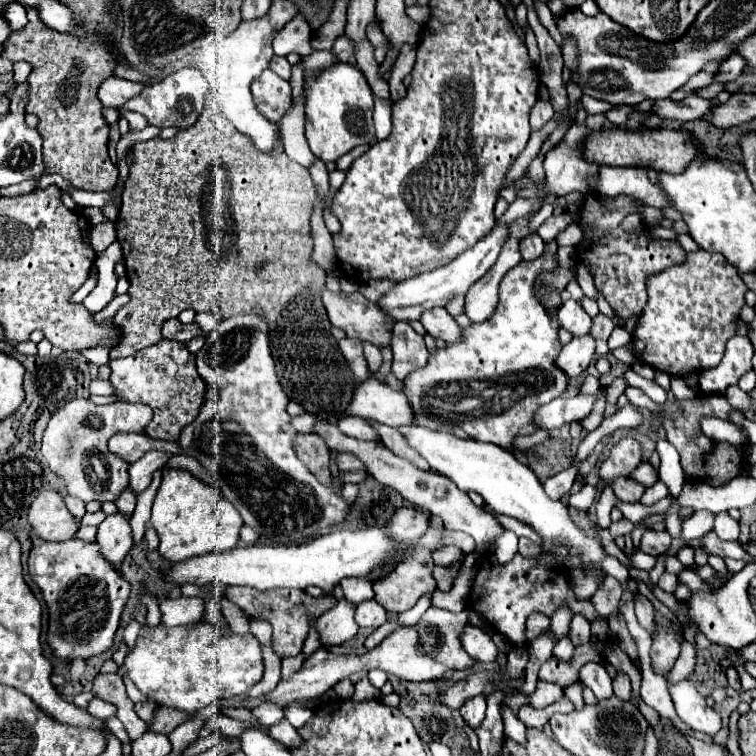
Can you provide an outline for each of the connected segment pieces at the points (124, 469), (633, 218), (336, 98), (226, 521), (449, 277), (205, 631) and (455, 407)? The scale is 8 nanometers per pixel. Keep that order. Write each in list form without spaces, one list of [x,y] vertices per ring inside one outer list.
[[[76,398],[66,402],[50,418],[48,428],[42,438],[42,456],[50,464],[50,470],[66,480],[70,496],[78,496],[84,502],[116,500],[116,496],[128,486],[128,462],[110,454],[108,440],[114,434],[124,432],[144,432],[152,420],[152,410],[146,404],[126,404],[114,402],[106,406],[96,406],[86,398]]]
[[[590,194],[584,202],[582,218],[578,222],[584,230],[584,240],[580,246],[576,246],[574,256],[576,260],[590,264],[596,288],[604,294],[622,320],[628,320],[644,310],[648,300],[646,282],[650,276],[674,264],[682,264],[686,258],[686,252],[678,246],[678,242],[654,240],[648,236],[640,220],[638,206],[640,204],[628,196],[604,198],[600,194]]]
[[[334,64],[330,68],[324,68],[316,72],[314,76],[306,76],[306,138],[310,144],[310,150],[316,158],[324,162],[336,162],[340,156],[348,154],[354,146],[368,144],[374,140],[374,122],[372,122],[372,110],[374,110],[374,94],[370,90],[370,84],[366,82],[364,74],[356,70],[352,64]]]
[[[182,468],[162,470],[162,484],[152,506],[150,524],[160,536],[158,552],[172,562],[182,562],[186,558],[210,552],[232,550],[238,546],[240,530],[244,526],[242,516],[224,496]]]
[[[496,224],[484,238],[480,238],[470,250],[460,254],[450,264],[446,264],[442,268],[436,268],[428,274],[420,274],[416,278],[402,280],[400,284],[396,284],[396,288],[392,288],[378,302],[378,306],[384,308],[394,320],[418,320],[420,312],[424,312],[426,308],[446,306],[456,294],[466,294],[468,288],[474,282],[478,282],[496,264],[498,254],[502,250],[502,246],[508,242],[508,238],[510,238],[510,224]]]
[[[206,620],[174,628],[142,624],[136,644],[124,660],[124,670],[150,700],[166,708],[194,714],[218,698],[244,694],[262,680],[262,644],[252,632],[240,636],[228,628],[228,632],[220,636],[216,626]]]
[[[550,240],[546,242],[546,252],[540,258],[536,258],[534,262],[520,262],[516,268],[512,268],[500,284],[500,302],[492,318],[464,328],[458,342],[446,342],[444,348],[436,348],[436,352],[430,354],[428,364],[424,368],[418,368],[406,376],[404,394],[408,396],[414,408],[416,424],[432,426],[436,430],[460,426],[466,430],[470,438],[480,442],[492,442],[500,448],[506,448],[514,452],[516,458],[534,454],[534,448],[518,450],[512,442],[516,436],[528,436],[538,430],[534,422],[538,408],[566,394],[570,382],[570,378],[566,378],[566,372],[562,372],[562,368],[556,366],[556,358],[562,350],[562,344],[558,340],[558,328],[552,324],[550,314],[532,294],[532,284],[538,278],[538,274],[558,266],[556,250],[558,250],[558,242]]]

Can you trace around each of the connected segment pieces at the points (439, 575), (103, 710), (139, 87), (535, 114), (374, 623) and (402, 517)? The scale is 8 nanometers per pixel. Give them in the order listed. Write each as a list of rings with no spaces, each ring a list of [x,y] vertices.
[[[462,560],[460,562],[454,562],[450,566],[436,566],[434,568],[434,578],[436,578],[436,584],[440,590],[450,590],[456,574],[458,574],[458,568],[460,568]]]
[[[92,698],[90,704],[86,706],[86,710],[100,720],[108,720],[108,718],[116,716],[116,706],[112,702],[106,702],[106,700],[100,700],[100,698]]]
[[[112,76],[106,82],[102,82],[102,86],[98,90],[98,96],[100,96],[102,106],[120,108],[124,102],[138,96],[144,88],[146,88],[146,84],[142,84],[142,82],[130,82],[130,80]]]
[[[538,100],[538,102],[534,104],[534,108],[532,108],[532,114],[530,114],[530,126],[532,126],[532,130],[534,130],[534,132],[542,130],[542,126],[552,120],[552,116],[554,116],[552,104]]]
[[[374,598],[366,600],[366,602],[360,602],[356,606],[356,622],[358,622],[358,626],[378,628],[386,622],[386,610]]]
[[[400,508],[388,522],[390,534],[402,546],[411,546],[428,530],[430,514],[418,508]]]

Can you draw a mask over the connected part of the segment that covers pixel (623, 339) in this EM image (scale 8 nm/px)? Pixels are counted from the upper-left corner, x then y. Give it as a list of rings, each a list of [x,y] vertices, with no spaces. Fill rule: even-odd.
[[[614,328],[614,332],[612,332],[610,338],[608,338],[608,350],[612,352],[612,350],[616,350],[616,348],[628,344],[630,338],[632,338],[632,336],[630,336],[624,328]]]

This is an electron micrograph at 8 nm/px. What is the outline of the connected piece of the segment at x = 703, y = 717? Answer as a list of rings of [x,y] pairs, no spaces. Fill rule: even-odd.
[[[668,672],[664,676],[672,702],[676,706],[676,714],[682,718],[682,722],[708,736],[716,734],[720,730],[720,716],[706,704],[704,696],[700,696],[700,692],[696,690],[696,684],[690,678],[670,682]]]

